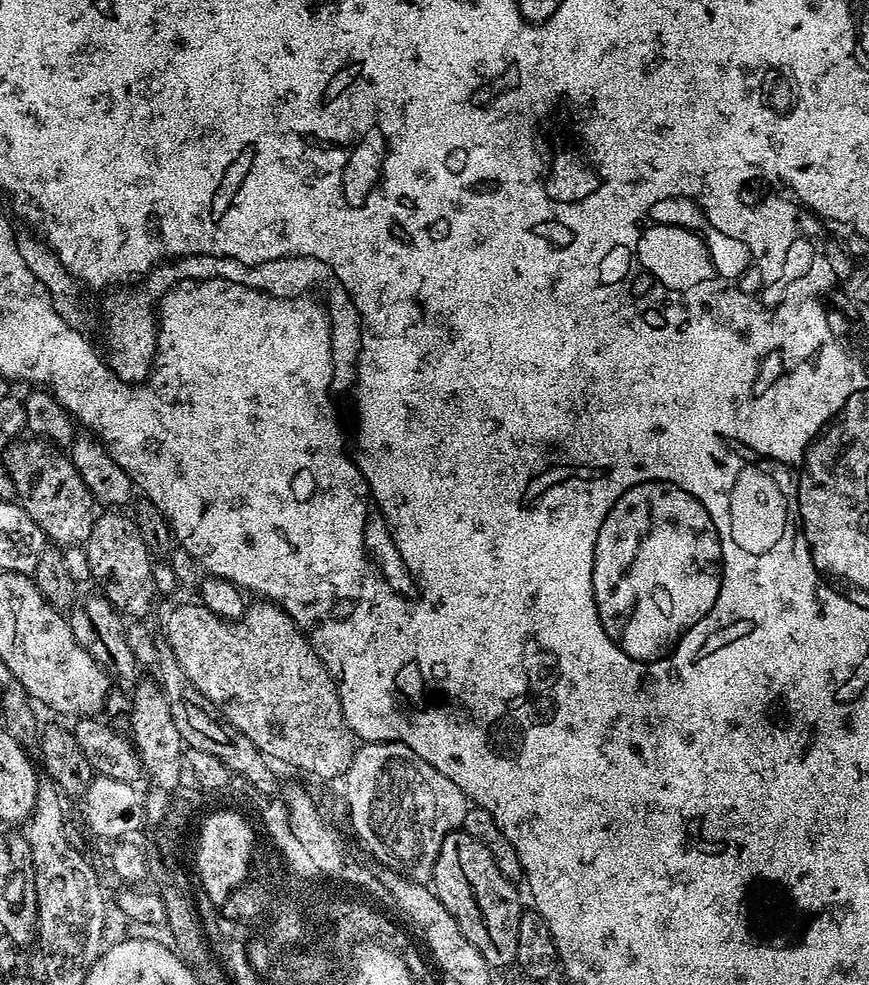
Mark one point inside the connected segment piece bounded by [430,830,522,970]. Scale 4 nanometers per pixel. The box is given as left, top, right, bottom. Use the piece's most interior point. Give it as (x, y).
(496, 909)

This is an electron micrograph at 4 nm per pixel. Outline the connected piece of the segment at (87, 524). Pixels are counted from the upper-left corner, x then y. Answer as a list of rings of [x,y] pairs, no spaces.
[[[17,439],[2,456],[2,462],[14,482],[15,499],[24,507],[26,514],[42,526],[45,537],[53,545],[87,545],[90,530],[94,530],[98,505],[74,462],[55,444],[44,439],[24,439]]]

